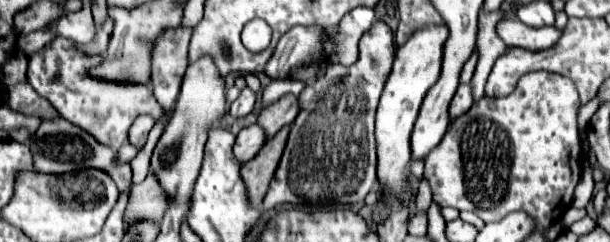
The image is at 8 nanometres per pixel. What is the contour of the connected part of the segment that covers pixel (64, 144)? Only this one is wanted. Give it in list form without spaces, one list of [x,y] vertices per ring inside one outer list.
[[[66,119],[40,123],[38,131],[30,135],[28,145],[34,159],[34,167],[42,173],[66,173],[66,171],[74,171],[74,167],[106,167],[106,171],[110,171],[110,177],[116,181],[120,191],[130,187],[130,177],[132,177],[130,165],[128,163],[116,165],[114,163],[116,153],[110,151],[110,147],[102,147],[98,141],[94,141],[92,135],[86,135],[86,131],[74,127]]]

